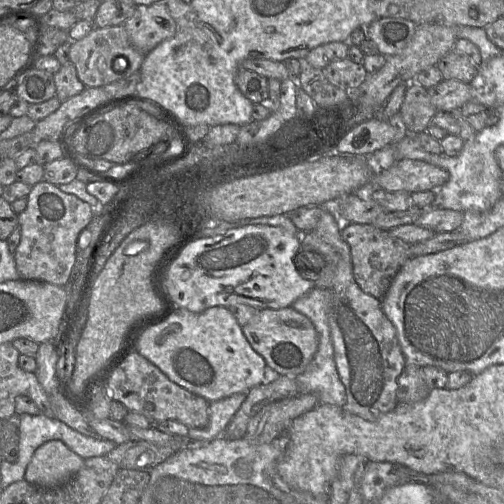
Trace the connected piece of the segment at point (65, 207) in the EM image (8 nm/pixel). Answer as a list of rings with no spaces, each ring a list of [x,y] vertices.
[[[45,180],[32,186],[27,198],[25,210],[18,214],[21,239],[14,253],[20,280],[44,281],[63,287],[75,263],[78,236],[92,220],[94,209]]]

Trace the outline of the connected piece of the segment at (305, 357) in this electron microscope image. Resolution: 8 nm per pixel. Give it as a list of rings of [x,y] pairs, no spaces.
[[[291,306],[280,309],[261,309],[244,326],[243,333],[252,348],[260,354],[268,367],[280,375],[297,377],[313,360],[318,349],[318,335],[311,320]]]

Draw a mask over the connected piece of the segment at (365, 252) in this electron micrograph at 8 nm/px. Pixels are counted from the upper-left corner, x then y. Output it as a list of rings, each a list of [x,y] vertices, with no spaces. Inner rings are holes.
[[[343,223],[340,233],[350,246],[355,281],[365,293],[382,299],[400,268],[410,258],[411,245],[373,224]]]

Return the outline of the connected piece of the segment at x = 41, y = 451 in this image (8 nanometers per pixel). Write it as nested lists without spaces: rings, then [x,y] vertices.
[[[48,441],[34,452],[24,480],[38,487],[56,488],[71,480],[83,464],[84,459],[62,441]]]

